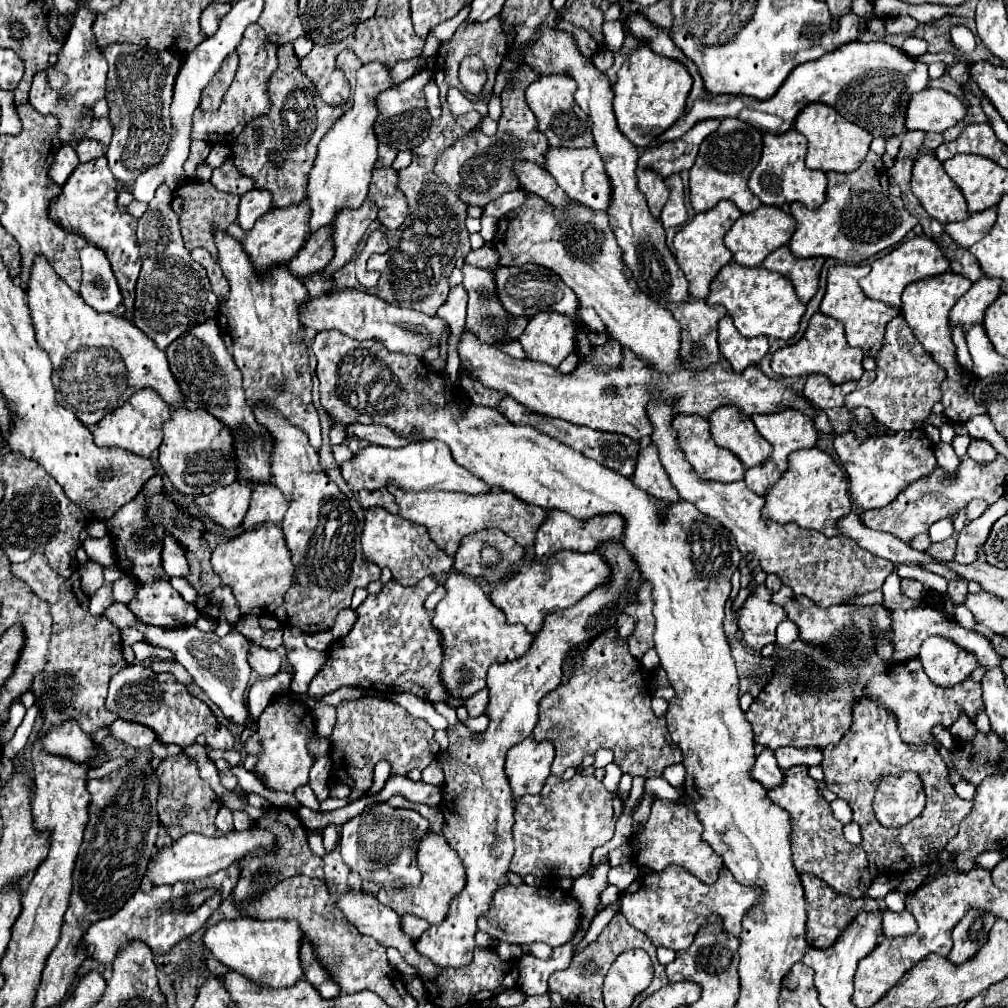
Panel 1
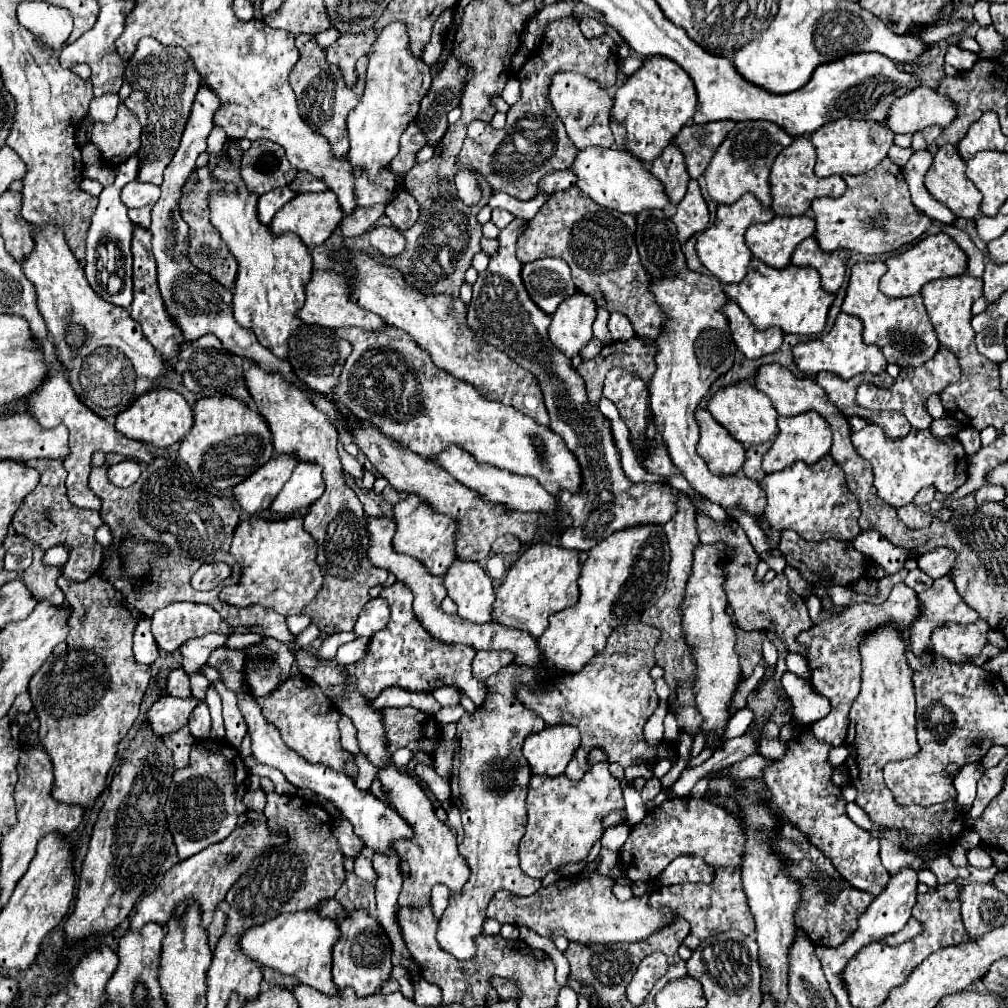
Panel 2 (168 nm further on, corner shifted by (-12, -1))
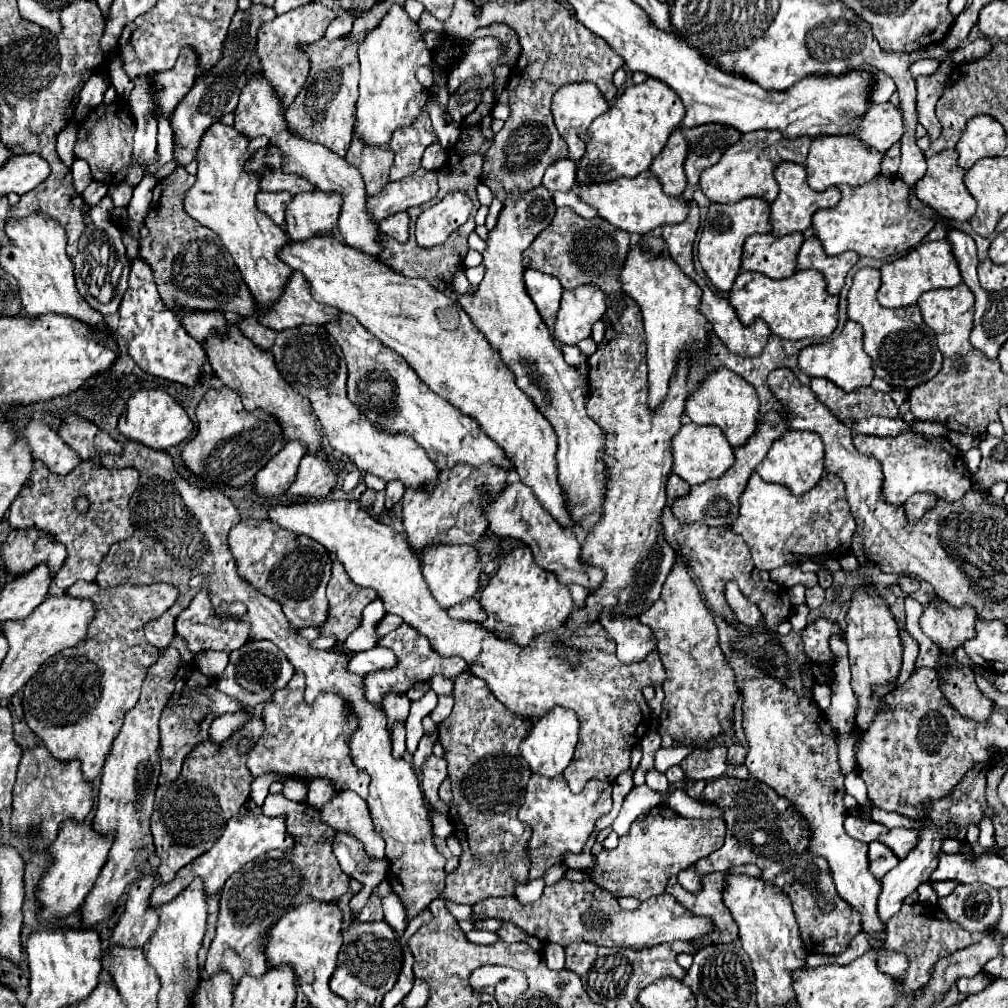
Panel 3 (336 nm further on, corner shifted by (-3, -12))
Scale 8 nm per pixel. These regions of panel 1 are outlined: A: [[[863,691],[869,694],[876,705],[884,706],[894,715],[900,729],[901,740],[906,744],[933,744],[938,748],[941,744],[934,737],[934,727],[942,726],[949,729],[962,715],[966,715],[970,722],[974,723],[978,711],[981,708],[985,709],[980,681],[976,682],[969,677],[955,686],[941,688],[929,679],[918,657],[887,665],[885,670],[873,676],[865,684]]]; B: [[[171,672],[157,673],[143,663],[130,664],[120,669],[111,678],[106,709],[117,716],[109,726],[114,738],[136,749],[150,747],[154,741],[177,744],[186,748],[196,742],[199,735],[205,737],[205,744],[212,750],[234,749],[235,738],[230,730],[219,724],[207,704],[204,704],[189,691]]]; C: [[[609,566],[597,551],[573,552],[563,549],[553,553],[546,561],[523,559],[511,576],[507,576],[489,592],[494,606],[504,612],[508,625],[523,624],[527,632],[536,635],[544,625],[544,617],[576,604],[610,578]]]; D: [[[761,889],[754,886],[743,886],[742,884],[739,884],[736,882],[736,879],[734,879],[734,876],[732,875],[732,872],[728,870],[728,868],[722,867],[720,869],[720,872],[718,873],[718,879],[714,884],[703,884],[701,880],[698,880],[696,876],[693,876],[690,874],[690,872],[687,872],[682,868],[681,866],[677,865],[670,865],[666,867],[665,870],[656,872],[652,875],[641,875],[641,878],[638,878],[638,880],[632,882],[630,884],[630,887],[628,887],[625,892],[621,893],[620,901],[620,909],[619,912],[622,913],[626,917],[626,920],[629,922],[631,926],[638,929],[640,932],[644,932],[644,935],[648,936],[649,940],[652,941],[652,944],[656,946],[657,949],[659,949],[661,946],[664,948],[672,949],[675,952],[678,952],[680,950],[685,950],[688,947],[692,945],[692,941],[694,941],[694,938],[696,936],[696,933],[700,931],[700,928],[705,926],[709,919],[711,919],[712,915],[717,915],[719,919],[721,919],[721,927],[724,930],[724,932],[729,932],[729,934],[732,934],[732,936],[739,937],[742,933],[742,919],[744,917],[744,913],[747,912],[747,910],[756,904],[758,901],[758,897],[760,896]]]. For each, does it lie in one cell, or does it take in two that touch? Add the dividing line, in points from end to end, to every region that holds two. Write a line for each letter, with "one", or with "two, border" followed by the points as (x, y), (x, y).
A: one
B: two, border (117, 718), (143, 723), (152, 730), (157, 739)
C: one
D: one

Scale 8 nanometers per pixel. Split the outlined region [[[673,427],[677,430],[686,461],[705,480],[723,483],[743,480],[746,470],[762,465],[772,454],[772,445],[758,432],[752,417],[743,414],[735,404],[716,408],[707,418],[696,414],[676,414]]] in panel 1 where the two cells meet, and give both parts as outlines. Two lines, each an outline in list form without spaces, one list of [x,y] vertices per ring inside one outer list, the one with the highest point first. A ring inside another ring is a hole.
[[[735,404],[720,406],[715,412],[707,416],[710,432],[714,443],[720,448],[730,450],[745,466],[746,470],[762,465],[772,454],[772,445],[758,432],[752,417],[741,412]]]
[[[676,414],[673,420],[673,427],[677,430],[678,441],[683,454],[685,454],[686,461],[694,467],[696,474],[700,478],[723,483],[732,483],[736,482],[736,480],[744,479],[745,466],[730,450],[720,448],[720,446],[714,443],[707,418],[696,414]]]

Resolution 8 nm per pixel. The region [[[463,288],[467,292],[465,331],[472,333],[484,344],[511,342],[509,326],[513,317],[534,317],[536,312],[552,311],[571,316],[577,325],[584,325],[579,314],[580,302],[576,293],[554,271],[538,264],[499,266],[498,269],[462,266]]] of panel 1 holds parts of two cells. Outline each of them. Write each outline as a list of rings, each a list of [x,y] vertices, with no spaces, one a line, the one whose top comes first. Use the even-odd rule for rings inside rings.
[[[465,264],[462,266],[463,288],[467,292],[467,315],[465,321],[465,331],[472,333],[478,340],[484,344],[504,344],[511,342],[513,337],[509,335],[509,326],[511,326],[512,314],[504,308],[497,296],[497,284],[495,279],[495,269],[477,268]]]
[[[532,263],[523,266],[499,266],[495,269],[495,279],[500,303],[512,317],[534,317],[536,312],[552,311],[571,316],[577,325],[584,325],[579,314],[581,306],[578,296],[554,271]]]

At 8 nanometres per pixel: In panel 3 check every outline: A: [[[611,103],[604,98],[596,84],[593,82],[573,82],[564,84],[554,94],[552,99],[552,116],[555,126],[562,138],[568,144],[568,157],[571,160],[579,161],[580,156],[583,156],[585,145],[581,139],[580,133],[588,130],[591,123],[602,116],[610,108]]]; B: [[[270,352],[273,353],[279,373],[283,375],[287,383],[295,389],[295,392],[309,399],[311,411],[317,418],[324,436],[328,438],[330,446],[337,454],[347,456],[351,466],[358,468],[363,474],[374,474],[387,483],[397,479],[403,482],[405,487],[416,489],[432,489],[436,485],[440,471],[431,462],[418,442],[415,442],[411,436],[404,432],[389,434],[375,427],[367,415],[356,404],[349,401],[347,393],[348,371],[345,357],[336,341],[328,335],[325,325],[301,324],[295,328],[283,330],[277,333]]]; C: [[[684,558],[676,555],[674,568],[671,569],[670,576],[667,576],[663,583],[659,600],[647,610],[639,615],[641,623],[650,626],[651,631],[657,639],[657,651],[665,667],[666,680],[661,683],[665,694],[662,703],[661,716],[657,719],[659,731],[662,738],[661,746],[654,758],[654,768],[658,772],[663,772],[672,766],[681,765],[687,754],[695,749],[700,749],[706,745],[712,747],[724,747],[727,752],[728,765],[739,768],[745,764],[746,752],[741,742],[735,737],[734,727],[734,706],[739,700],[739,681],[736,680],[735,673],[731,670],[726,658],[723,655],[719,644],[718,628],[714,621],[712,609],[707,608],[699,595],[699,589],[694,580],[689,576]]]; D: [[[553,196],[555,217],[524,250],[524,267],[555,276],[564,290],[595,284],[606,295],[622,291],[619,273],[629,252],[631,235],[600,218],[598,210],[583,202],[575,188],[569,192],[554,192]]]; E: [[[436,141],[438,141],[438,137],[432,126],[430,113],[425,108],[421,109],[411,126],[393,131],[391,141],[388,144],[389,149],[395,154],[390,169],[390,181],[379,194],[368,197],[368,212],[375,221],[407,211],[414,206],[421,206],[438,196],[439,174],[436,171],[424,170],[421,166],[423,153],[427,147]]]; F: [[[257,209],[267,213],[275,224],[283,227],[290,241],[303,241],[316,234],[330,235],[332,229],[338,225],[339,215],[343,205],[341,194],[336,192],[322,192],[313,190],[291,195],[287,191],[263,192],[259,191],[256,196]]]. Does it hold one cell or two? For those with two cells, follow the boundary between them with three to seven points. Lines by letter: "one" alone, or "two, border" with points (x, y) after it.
A: one
B: one
C: two, border (701, 747), (698, 745), (679, 745), (662, 748)
D: two, border (556, 207), (570, 207), (585, 218), (598, 217)
E: two, border (421, 167), (409, 175), (390, 181)
F: two, border (293, 195), (285, 209), (285, 223), (283, 226)

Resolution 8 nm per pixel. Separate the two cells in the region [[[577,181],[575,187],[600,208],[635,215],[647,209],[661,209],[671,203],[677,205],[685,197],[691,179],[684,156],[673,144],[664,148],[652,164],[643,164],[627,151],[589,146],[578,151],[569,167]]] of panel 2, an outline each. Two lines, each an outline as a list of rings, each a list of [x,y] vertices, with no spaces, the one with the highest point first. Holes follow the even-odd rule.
[[[673,144],[664,148],[660,157],[649,164],[649,171],[664,186],[664,194],[668,202],[677,205],[685,197],[687,185],[691,179],[684,156]]]
[[[589,146],[578,151],[569,167],[577,181],[575,187],[600,208],[635,215],[647,209],[663,210],[669,204],[664,186],[649,171],[649,166],[627,151],[600,146]]]

